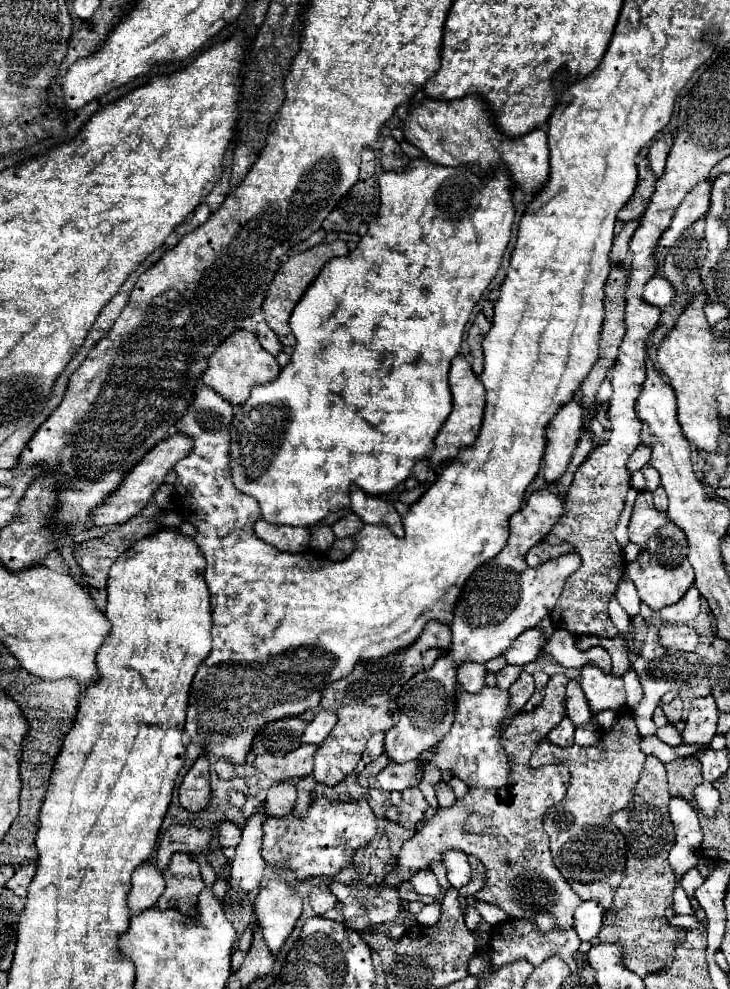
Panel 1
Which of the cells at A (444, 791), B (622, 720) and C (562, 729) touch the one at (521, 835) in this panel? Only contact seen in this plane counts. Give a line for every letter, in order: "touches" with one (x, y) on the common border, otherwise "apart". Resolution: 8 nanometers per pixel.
A: touches (448, 806)
B: touches (569, 885)
C: touches (554, 726)

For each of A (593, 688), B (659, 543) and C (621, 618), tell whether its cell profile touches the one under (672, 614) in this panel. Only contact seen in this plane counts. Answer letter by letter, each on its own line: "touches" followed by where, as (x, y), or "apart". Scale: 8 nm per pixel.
A: apart
B: touches (678, 600)
C: apart

